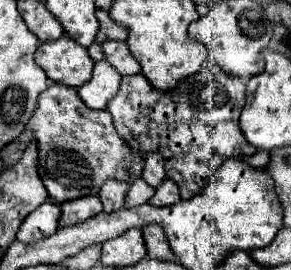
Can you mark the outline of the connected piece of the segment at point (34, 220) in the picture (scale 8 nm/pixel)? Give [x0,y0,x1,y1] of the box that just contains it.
[16,203,60,243]

